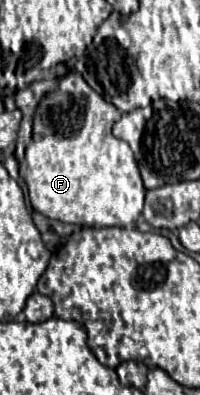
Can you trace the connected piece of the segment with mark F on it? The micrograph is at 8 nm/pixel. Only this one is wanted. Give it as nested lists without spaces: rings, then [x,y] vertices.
[[[75,70],[63,76],[57,88],[39,100],[33,112],[31,144],[25,150],[19,169],[20,176],[29,188],[29,200],[33,210],[53,220],[69,224],[85,224],[93,228],[135,226],[135,220],[143,210],[145,186],[129,144],[111,134],[111,126],[119,118],[121,112],[113,104],[105,102],[103,96],[99,96]]]

